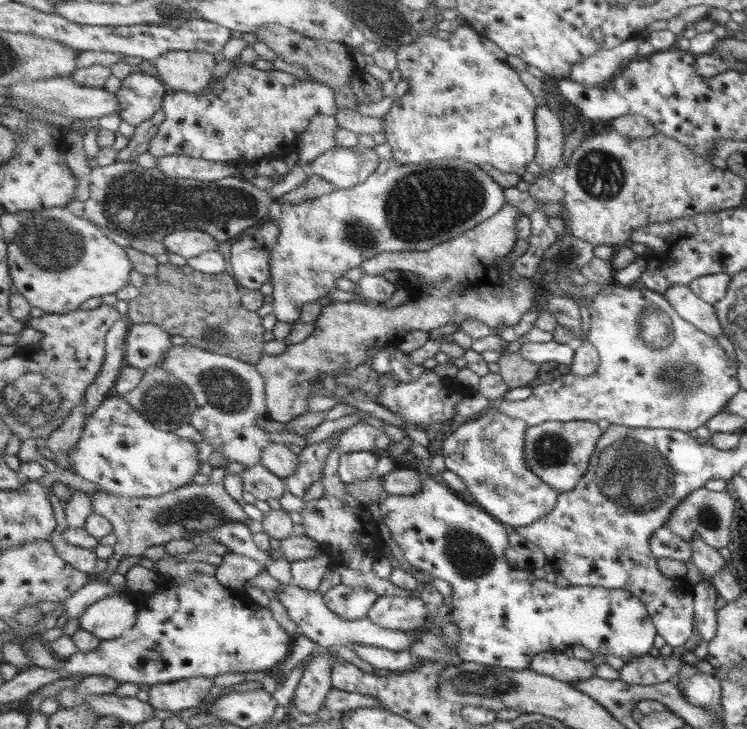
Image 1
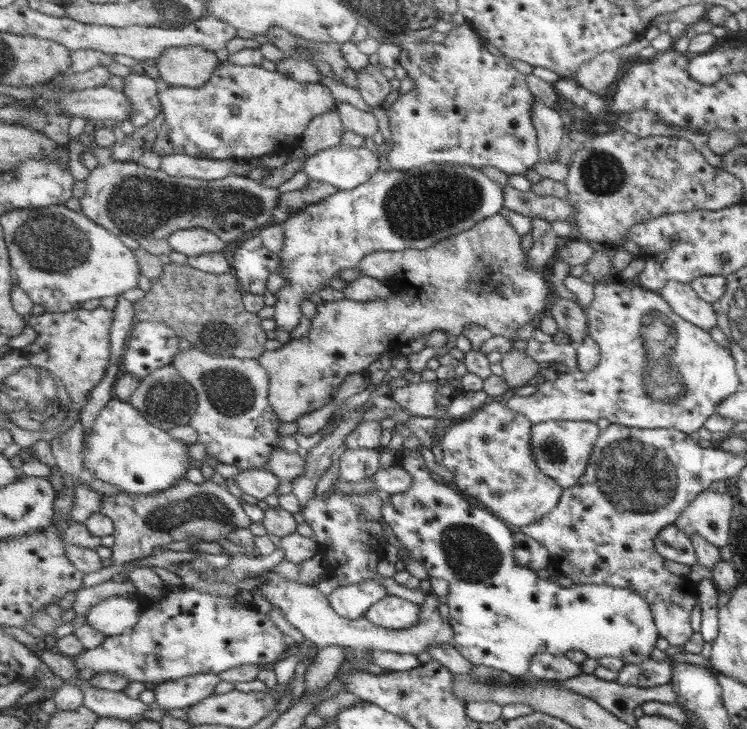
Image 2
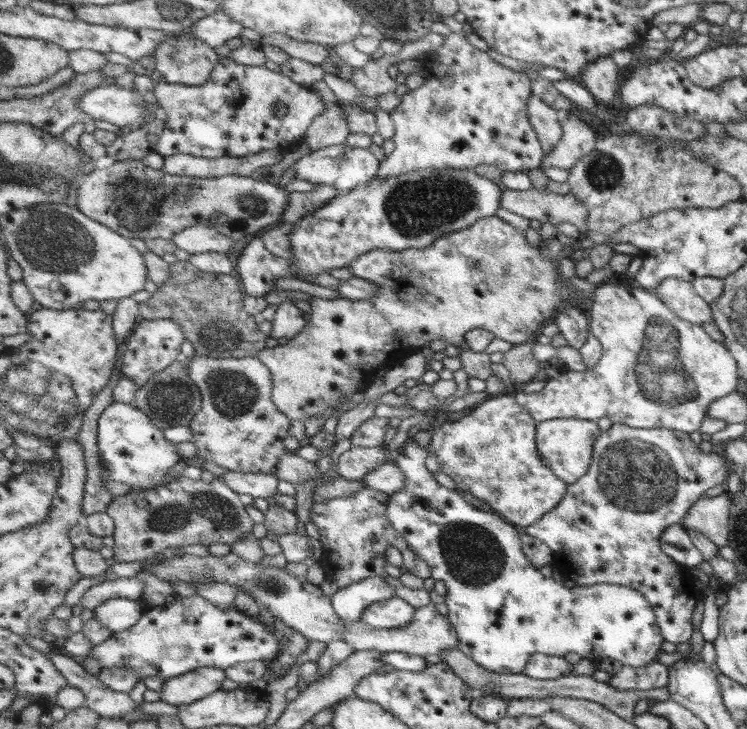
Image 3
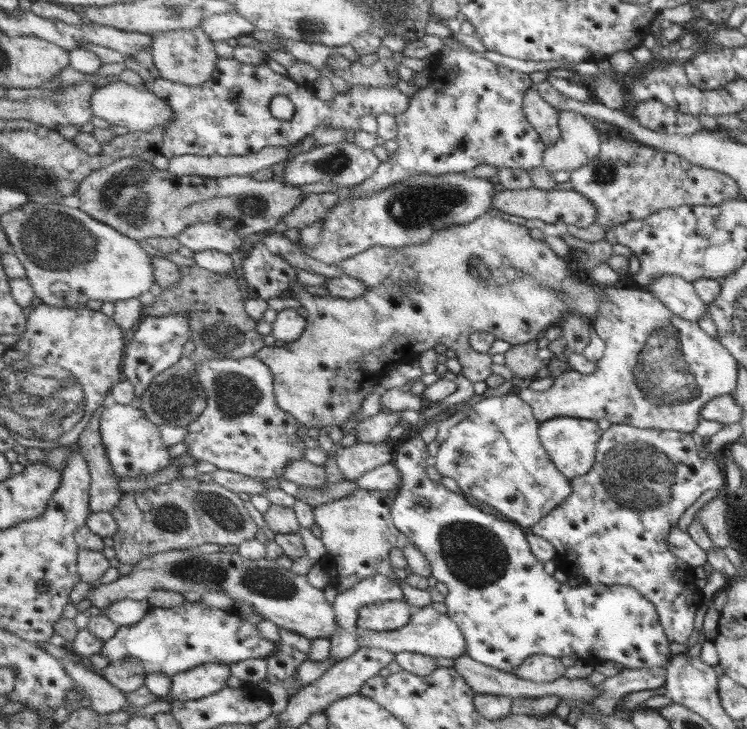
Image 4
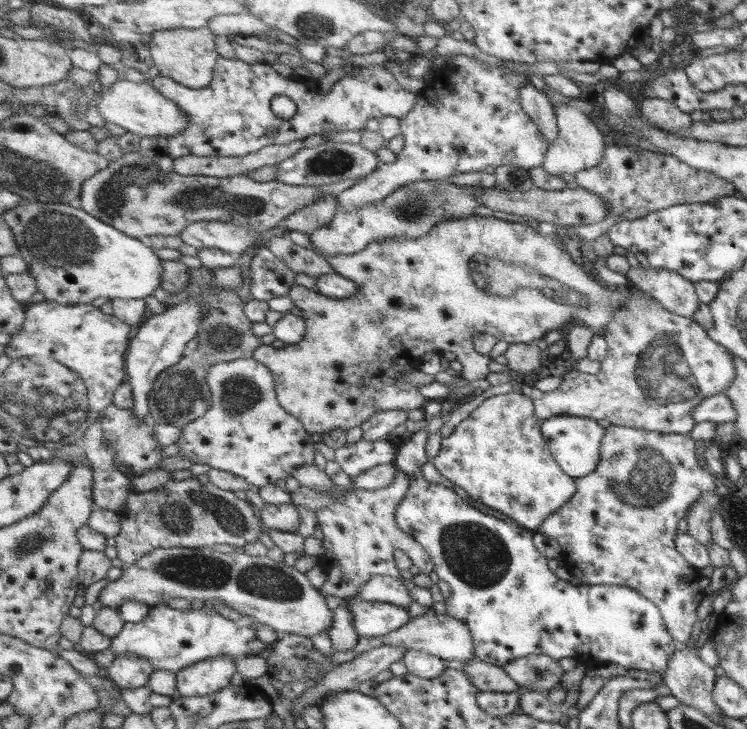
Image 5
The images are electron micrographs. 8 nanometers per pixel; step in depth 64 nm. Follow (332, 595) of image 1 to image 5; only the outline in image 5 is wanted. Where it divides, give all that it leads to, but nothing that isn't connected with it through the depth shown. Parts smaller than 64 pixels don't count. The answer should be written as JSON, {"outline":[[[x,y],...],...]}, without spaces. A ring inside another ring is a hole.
{"outline":[[[373,575],[367,583],[359,587],[355,597],[343,598],[334,612],[334,624],[329,634],[331,652],[353,650],[359,642],[359,634],[354,622],[352,603],[354,600],[364,602],[382,601],[397,606],[409,607],[415,600],[409,595],[405,581],[389,575]]]}

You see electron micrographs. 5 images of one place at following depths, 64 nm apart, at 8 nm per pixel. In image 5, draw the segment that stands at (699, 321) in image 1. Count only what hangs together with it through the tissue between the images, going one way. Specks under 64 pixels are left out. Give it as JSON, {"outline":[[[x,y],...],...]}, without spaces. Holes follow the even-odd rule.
{"outline":[[[629,268],[626,273],[629,288],[645,292],[665,310],[691,319],[701,302],[694,286],[681,275],[664,269]]]}

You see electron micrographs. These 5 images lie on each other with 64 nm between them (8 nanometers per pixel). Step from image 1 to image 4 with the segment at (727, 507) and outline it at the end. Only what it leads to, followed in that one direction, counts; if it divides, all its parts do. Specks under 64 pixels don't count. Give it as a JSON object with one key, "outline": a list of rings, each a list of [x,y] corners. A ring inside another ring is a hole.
{"outline":[[[713,497],[695,511],[695,520],[705,528],[713,545],[723,548],[729,546],[725,522],[725,501]]]}

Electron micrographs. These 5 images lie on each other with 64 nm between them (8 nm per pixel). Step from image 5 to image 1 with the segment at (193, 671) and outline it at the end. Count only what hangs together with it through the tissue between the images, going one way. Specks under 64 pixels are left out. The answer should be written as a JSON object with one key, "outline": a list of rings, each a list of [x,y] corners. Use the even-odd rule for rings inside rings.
{"outline":[[[194,677],[181,681],[150,685],[148,703],[159,710],[179,712],[199,706],[210,698],[209,690],[214,679]]]}

